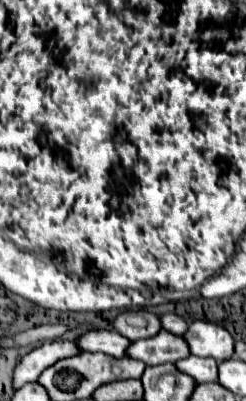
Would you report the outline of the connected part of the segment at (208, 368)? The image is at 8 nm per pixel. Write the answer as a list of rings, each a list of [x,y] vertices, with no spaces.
[[[189,356],[185,360],[179,360],[179,370],[191,374],[197,384],[205,382],[217,382],[217,370],[219,362],[215,358],[199,358],[199,356]]]

